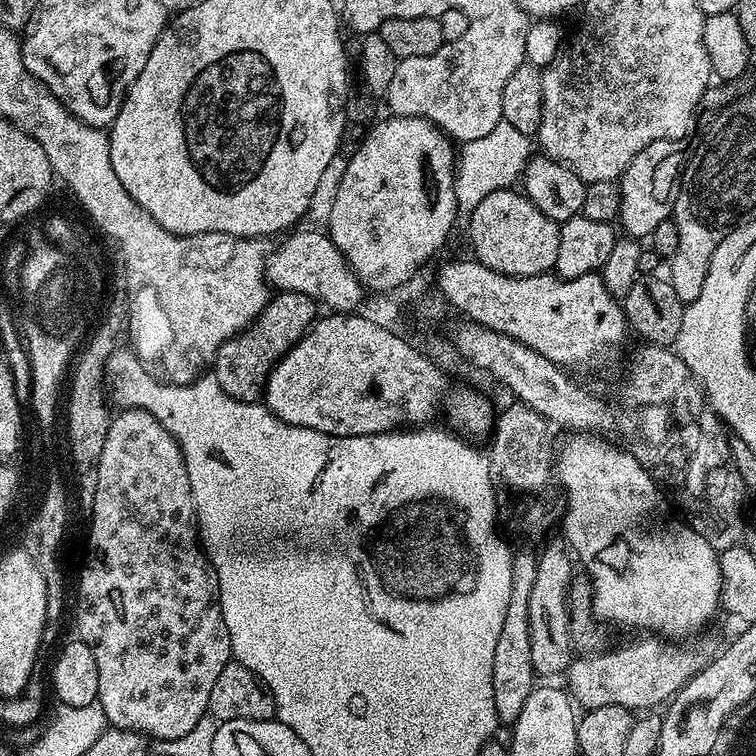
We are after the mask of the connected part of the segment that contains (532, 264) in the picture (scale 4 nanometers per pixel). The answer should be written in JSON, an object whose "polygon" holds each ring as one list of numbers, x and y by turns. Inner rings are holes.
{"polygon":[[500,188,497,192,486,194,482,202,467,217,468,236,476,247,475,259,486,265,490,270,501,272,507,276,539,276,553,271,558,256,558,238,560,237,560,224,555,220,546,218,534,202,524,195,523,191,512,188]]}

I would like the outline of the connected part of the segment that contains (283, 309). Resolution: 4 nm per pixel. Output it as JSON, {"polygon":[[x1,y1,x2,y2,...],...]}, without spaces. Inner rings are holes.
{"polygon":[[277,291,269,299,262,315,247,330,233,336,215,352,214,375,218,386,234,400,241,400,244,404,257,403,265,395,268,375,275,368,276,361,304,337,317,316,318,305,306,294]]}

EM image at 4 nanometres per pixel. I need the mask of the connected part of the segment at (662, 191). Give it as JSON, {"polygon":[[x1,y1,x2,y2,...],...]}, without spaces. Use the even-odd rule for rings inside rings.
{"polygon":[[655,140,650,142,631,160,618,177,618,224,632,238,651,237,658,222,672,215,674,185,682,171,679,140]]}

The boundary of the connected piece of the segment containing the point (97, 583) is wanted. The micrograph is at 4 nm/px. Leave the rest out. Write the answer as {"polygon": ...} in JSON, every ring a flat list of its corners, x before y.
{"polygon":[[124,408,120,413,111,417,111,424,106,434,105,445,102,446,100,460,97,462,98,484,94,493,93,506,90,509,92,515,92,525,88,528,88,561,84,564,84,569,80,572,80,593,76,596,76,633,75,635,90,650,90,654,96,663,96,699,100,708,104,711,104,719,113,729,123,730,126,732,138,732,145,738,154,739,157,742,173,740,174,738,182,738,182,734,190,734,190,730,194,730,194,726,198,726,198,722,208,710,210,702,210,690,214,690,214,682,218,682,218,674,222,674,222,670,233,659,232,643,230,642,230,634,226,630,226,622,220,613,220,601,218,599,218,589,216,587,216,577,212,571,212,565,208,562,208,557,198,539,198,529,194,519,194,509,192,507,192,491,190,490,190,478,186,474,186,466,184,465,184,455,180,453,178,442,170,433,160,425,158,420,151,416,150,413,141,408]]}

